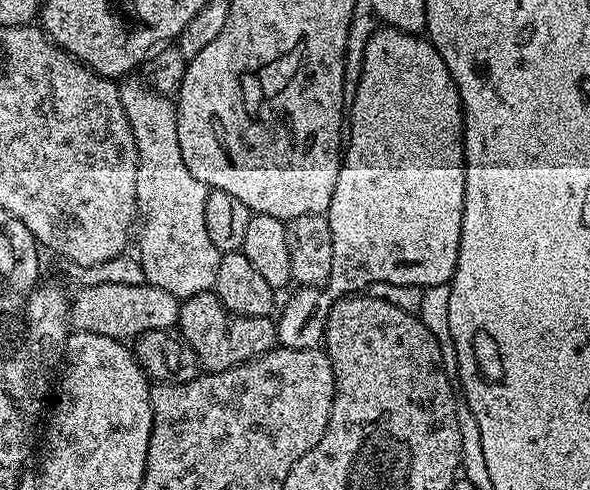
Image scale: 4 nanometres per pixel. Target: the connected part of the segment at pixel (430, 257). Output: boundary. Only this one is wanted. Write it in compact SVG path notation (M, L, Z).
M387 26L377 27L376 33L370 38L370 42L366 42L366 54L362 62L362 78L358 82L358 94L354 98L354 102L350 105L350 111L346 116L346 147L342 152L342 159L340 162L340 173L338 174L338 186L334 186L334 198L330 202L328 211L326 213L328 221L330 222L330 234L334 238L334 262L330 262L330 278L326 285L326 290L321 290L319 287L306 288L303 286L297 287L296 293L289 298L288 301L283 301L282 307L278 312L278 319L276 320L276 338L283 347L286 348L315 348L323 341L324 327L328 325L328 311L332 309L334 298L346 296L349 294L360 294L368 290L372 283L388 282L398 284L409 284L416 286L423 290L430 287L438 286L439 284L447 284L451 281L453 274L456 273L456 263L458 262L458 250L460 249L460 239L462 238L462 214L464 213L464 107L460 101L460 91L456 89L454 78L450 74L450 70L446 66L446 62L438 54L438 50L432 44L431 40L425 38L420 34L413 34L411 32L399 32L396 28L389 28Z

